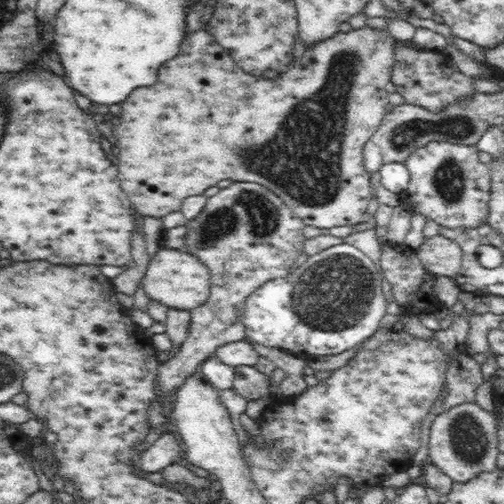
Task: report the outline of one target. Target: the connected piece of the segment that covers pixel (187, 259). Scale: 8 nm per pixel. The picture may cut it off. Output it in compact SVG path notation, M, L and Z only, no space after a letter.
M161 246L150 258L141 284L150 300L158 300L168 309L191 311L193 308L206 304L208 300L211 286L210 269L194 253Z

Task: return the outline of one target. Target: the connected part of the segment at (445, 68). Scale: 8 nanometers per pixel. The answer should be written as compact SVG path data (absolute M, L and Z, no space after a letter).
M394 40L393 57L395 61L391 82L396 85L396 92L402 95L405 104L420 106L432 113L440 113L461 99L475 94L471 79L460 72L449 57L440 50L423 49L412 41L400 43Z

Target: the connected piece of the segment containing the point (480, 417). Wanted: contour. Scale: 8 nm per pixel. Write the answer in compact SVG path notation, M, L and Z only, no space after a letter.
M474 402L443 410L434 418L430 427L428 461L459 483L472 480L481 472L494 470L500 452L496 422L492 412L482 409Z

